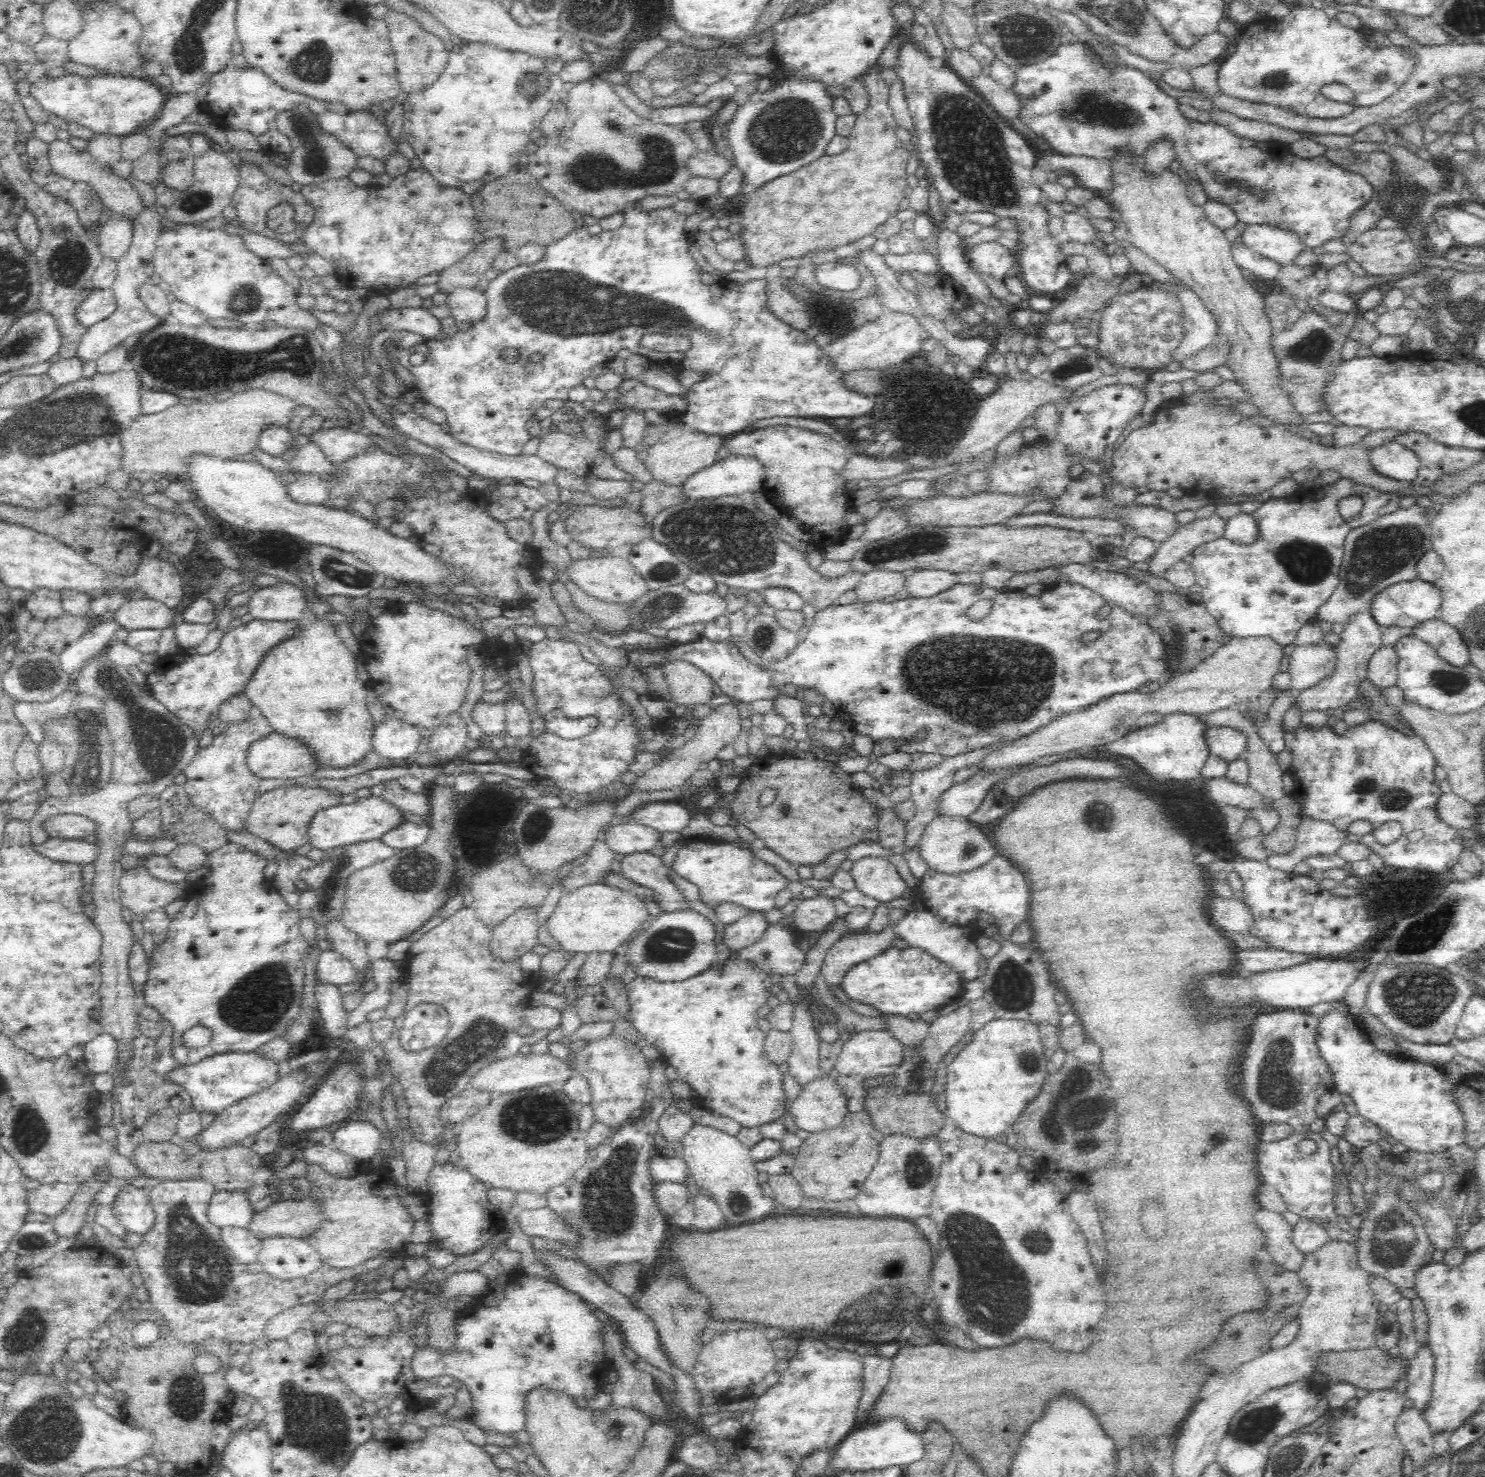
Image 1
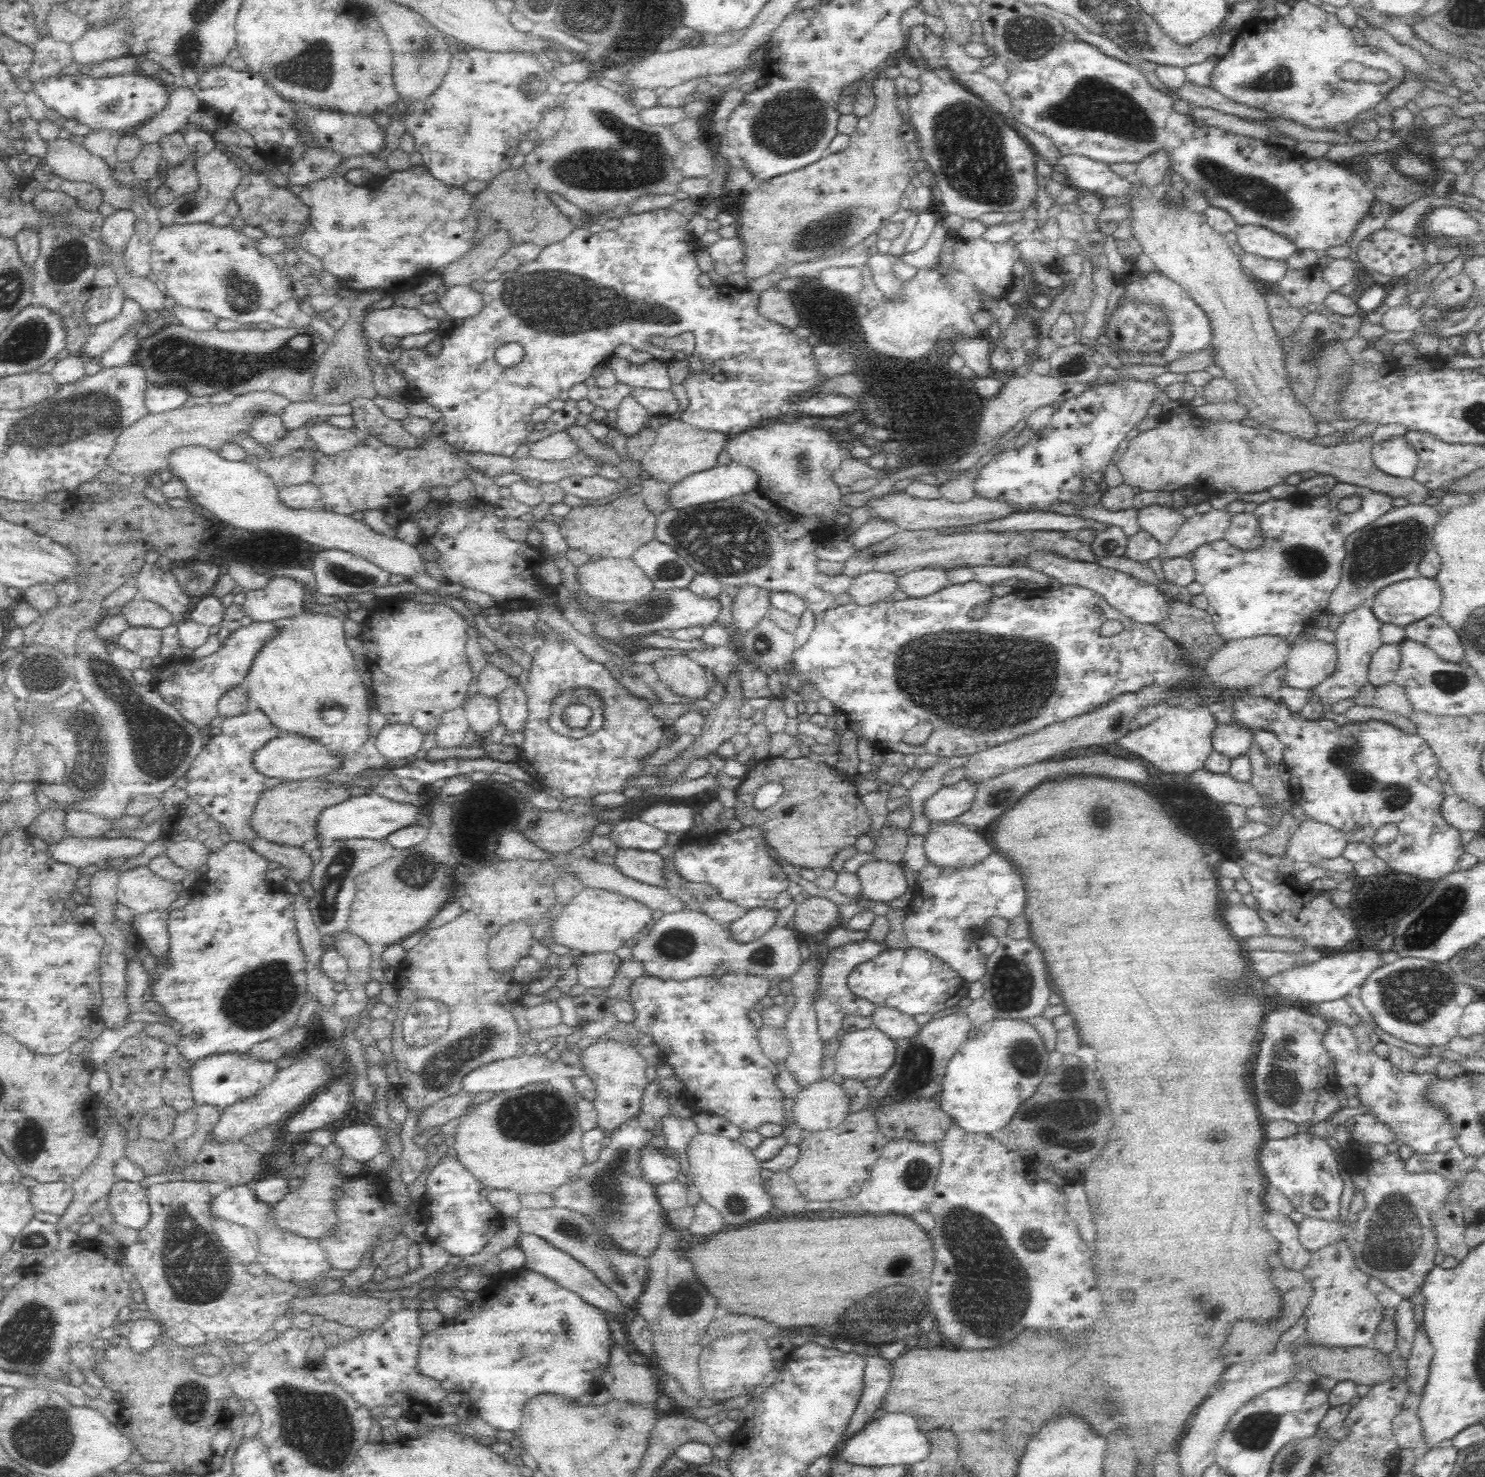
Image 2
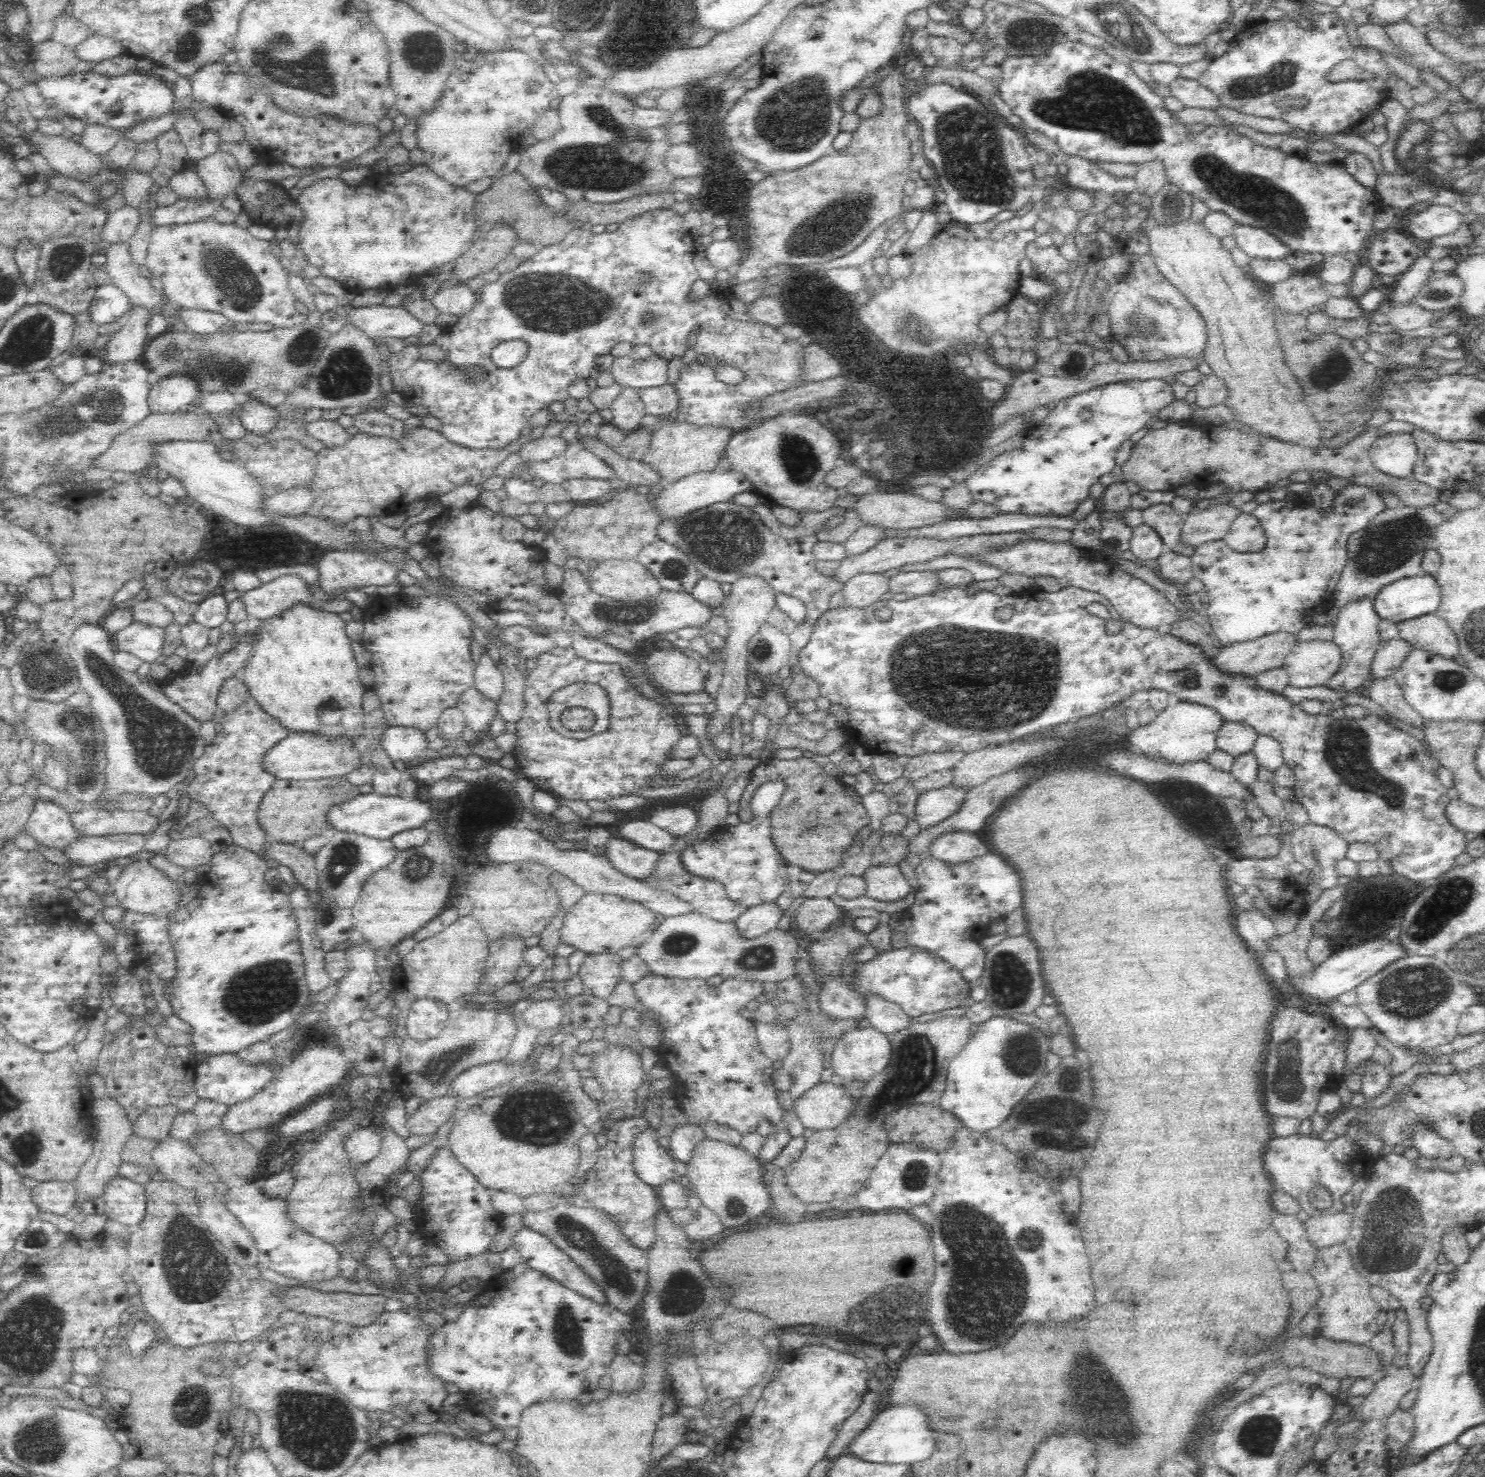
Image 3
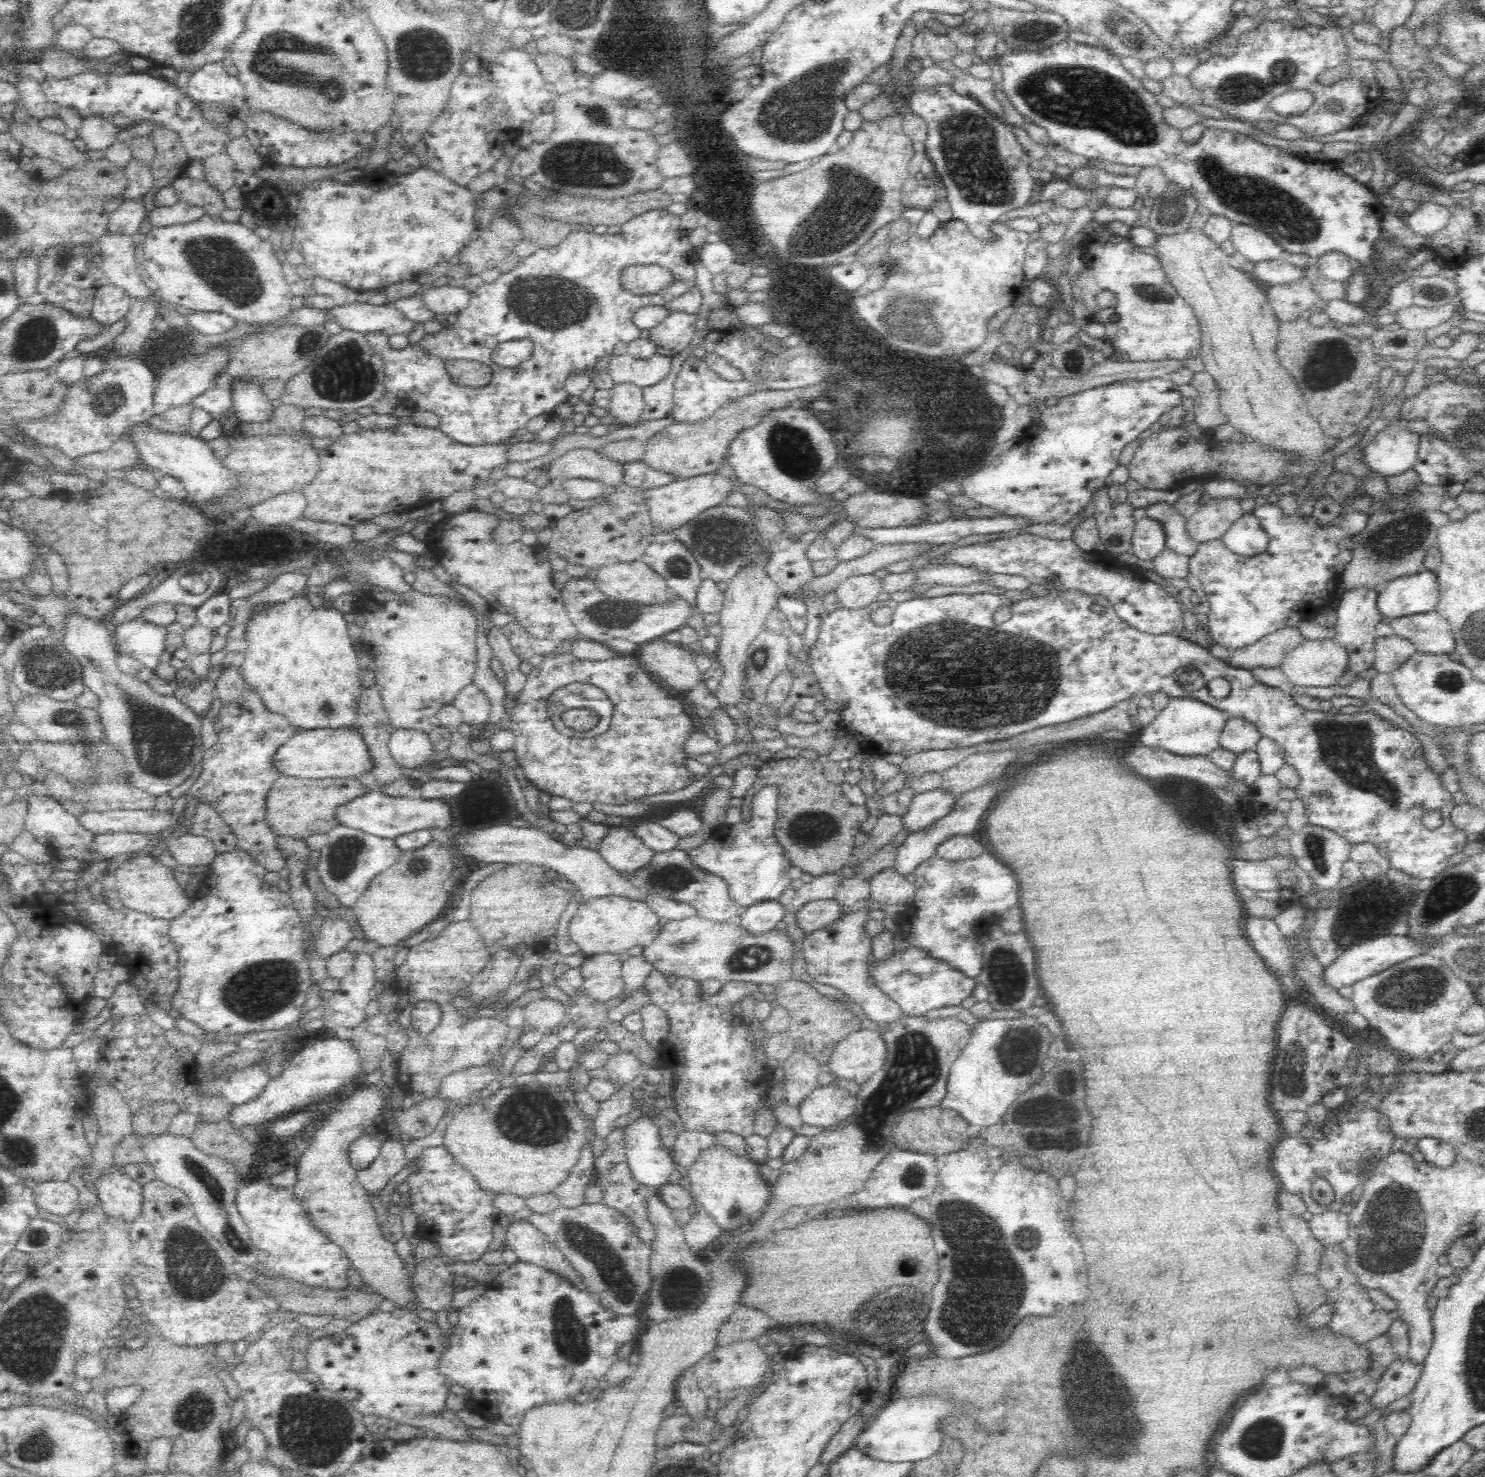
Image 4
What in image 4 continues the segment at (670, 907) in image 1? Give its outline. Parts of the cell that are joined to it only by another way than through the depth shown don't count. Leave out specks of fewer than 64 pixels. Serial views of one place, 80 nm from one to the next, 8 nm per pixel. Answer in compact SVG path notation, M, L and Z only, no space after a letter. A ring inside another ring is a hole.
M630 826L607 827L597 851L612 868L622 873L633 872L648 864L653 854Z

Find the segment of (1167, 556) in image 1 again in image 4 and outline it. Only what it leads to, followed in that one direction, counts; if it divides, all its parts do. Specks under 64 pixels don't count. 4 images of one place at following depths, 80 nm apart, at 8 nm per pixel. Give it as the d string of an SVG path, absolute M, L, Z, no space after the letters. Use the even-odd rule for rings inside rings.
M1212 497L1187 518L1188 534L1198 542L1220 539L1245 511L1236 497Z

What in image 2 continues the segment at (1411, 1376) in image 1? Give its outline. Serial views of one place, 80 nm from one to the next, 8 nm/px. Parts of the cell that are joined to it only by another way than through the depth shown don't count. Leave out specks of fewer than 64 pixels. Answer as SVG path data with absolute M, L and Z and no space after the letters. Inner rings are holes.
M1422 1321L1416 1322L1416 1332L1408 1360L1407 1383L1410 1392L1422 1394L1429 1367L1433 1358L1433 1346L1426 1334Z

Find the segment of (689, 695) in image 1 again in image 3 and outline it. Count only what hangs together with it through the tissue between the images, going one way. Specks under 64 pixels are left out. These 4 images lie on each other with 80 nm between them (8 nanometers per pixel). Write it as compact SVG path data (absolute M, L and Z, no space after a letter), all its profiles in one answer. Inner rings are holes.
M666 647L652 650L643 664L660 691L690 694L703 690L705 676L698 668L699 664L680 649Z

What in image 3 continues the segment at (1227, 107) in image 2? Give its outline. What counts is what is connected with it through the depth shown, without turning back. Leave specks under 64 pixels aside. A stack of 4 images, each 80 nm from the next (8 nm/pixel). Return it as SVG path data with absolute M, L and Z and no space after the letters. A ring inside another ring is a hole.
M1182 76L1176 78L1170 84L1166 84L1170 95L1178 99L1184 107L1196 107L1201 109L1214 110L1218 108L1218 97L1198 84L1197 80L1184 79Z

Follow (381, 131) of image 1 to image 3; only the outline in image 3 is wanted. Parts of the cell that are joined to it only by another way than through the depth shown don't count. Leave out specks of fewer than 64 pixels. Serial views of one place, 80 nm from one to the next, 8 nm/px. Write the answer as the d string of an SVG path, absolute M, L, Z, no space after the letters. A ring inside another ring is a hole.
M223 61L203 66L191 77L194 101L223 108L228 117L236 118L244 127L245 139L252 144L260 162L288 163L296 168L326 168L343 165L378 146L380 131L366 125L346 125L332 117L302 120L274 105L264 93L250 87L241 73L232 74Z

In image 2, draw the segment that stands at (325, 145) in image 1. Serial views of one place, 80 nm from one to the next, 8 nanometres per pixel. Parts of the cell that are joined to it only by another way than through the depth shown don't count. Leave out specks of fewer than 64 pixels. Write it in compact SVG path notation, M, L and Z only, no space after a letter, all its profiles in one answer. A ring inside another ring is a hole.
M312 147L300 160L291 165L287 174L287 187L298 191L310 182L332 176L334 168L344 161L338 153L330 149Z

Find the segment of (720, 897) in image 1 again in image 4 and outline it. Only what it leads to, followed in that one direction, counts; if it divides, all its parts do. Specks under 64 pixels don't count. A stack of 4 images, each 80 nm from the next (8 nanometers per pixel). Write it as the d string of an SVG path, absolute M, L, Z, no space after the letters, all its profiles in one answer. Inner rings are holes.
M762 788L750 807L749 822L737 825L724 823L711 833L709 839L689 850L690 860L702 870L720 876L729 885L732 900L744 910L753 904L777 900L791 886L791 864L775 837L777 818L776 788Z

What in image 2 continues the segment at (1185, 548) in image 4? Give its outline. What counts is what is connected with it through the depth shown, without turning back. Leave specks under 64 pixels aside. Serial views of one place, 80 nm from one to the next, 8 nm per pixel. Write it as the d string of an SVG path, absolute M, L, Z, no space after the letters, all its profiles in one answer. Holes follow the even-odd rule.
M1150 505L1138 511L1139 528L1146 529L1166 552L1169 542L1176 536L1186 517L1170 506Z

